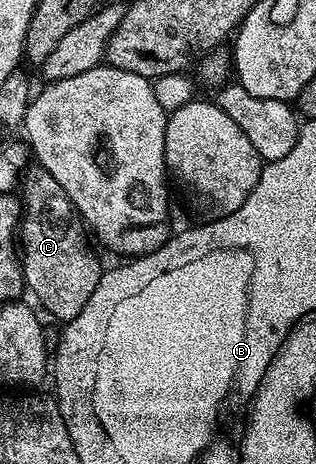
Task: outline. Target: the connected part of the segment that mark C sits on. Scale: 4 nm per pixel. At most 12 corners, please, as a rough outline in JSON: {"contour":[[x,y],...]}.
{"contour":[[45,167],[21,179],[24,287],[59,321],[99,283],[99,258]]}

